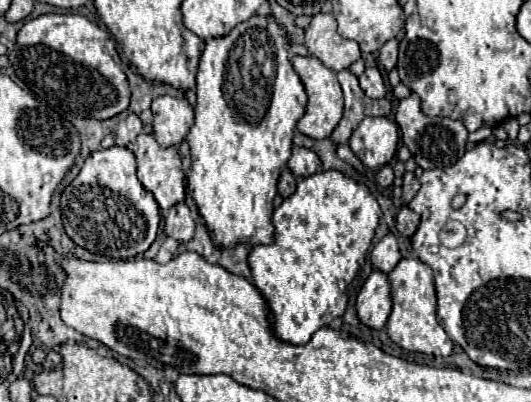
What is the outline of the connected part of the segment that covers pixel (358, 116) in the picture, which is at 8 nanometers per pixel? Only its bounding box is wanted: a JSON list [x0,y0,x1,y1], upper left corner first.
[329,69,391,145]

